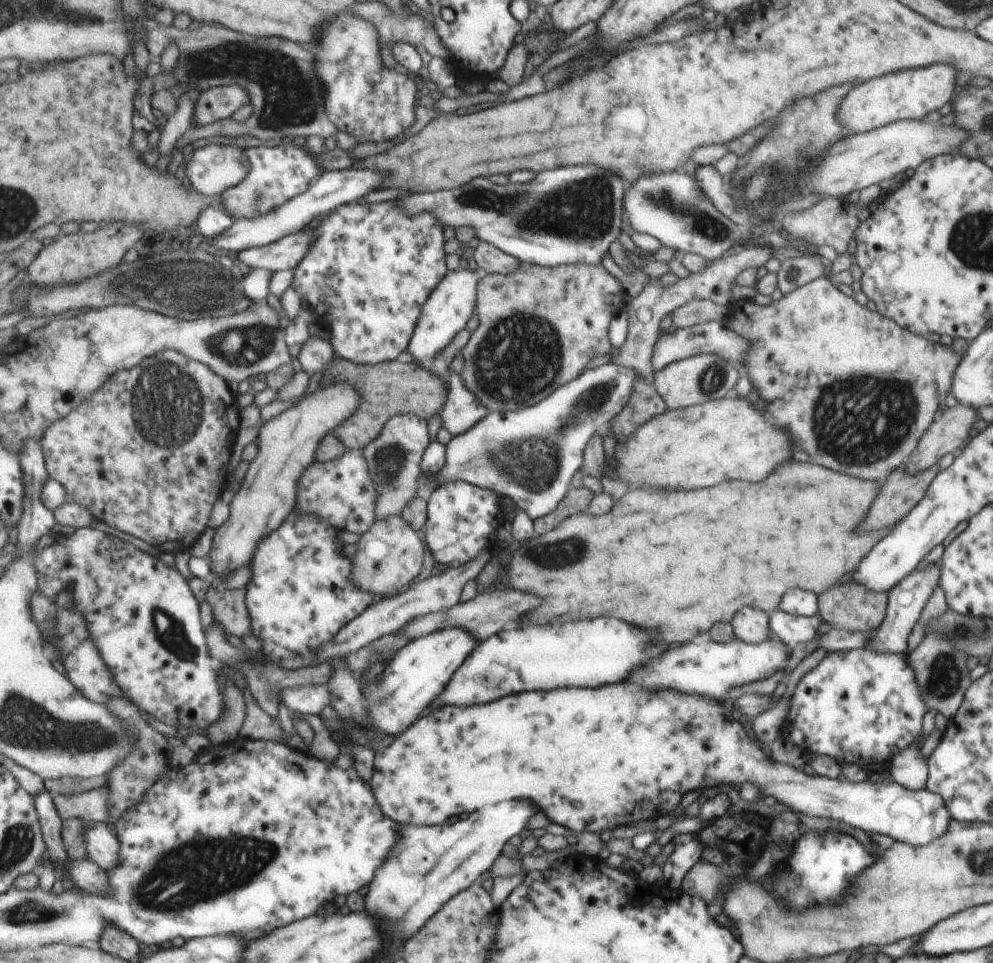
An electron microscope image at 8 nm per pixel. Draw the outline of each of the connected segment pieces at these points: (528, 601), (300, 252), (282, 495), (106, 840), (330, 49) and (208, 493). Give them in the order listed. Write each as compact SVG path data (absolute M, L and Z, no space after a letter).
M493 588L491 592L478 593L474 598L465 602L458 602L447 610L417 616L417 618L413 618L404 624L398 632L407 636L407 641L411 641L415 638L421 638L421 636L427 636L436 630L455 627L465 628L465 632L471 632L473 636L477 636L477 640L483 640L483 638L489 638L491 634L497 634L505 624L515 622L519 614L535 608L535 604L539 604L539 600L531 594L525 594L525 592L519 594L519 592L511 592L511 590Z
M305 229L301 232L295 232L281 238L267 246L261 248L250 248L241 251L237 259L249 266L252 270L271 270L271 272L279 272L279 270L296 269L307 256L307 248L313 242L313 232Z
M321 383L314 392L305 394L299 402L261 426L256 438L259 454L249 464L231 501L229 518L214 532L212 549L206 556L220 580L227 580L237 568L249 567L259 542L287 520L300 495L301 476L317 462L317 451L325 436L351 419L360 408L361 400L362 394L349 384Z
M89 821L83 828L89 857L107 872L121 866L121 842L105 823Z
M343 12L335 16L329 22L329 26L323 28L321 36L321 52L319 52L319 78L327 86L325 96L325 110L331 122L337 126L337 130L353 136L360 142L390 142L391 138L399 132L403 132L413 122L413 102L415 102L415 86L411 80L405 78L403 70L387 70L381 66L381 60L377 56L377 44L379 33L373 24L364 17L357 16L355 12Z
M177 350L161 352L160 355L151 356L135 368L117 372L111 379L107 380L96 394L90 397L87 403L81 404L77 412L71 412L57 424L53 424L43 439L43 454L45 455L47 470L53 480L61 481L68 491L69 500L77 502L93 514L93 516L109 526L134 538L144 540L165 553L177 553L193 548L205 532L209 532L209 518L213 512L215 500L220 498L223 492L223 484L215 482L221 480L225 474L229 474L231 466L231 446L235 442L241 416L239 416L238 400L233 398L224 377L213 372L207 364L197 363L197 360L187 358L183 352Z

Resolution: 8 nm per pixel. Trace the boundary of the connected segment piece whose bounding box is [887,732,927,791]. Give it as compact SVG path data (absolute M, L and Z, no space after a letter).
M923 732L911 746L897 752L887 768L895 784L903 788L916 791L924 788L927 778L926 759L920 754Z

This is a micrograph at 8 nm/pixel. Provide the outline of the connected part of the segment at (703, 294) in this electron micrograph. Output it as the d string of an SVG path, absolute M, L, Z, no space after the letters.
M749 245L737 248L730 253L721 255L717 260L710 260L705 264L705 268L697 274L690 274L689 277L682 278L674 285L667 285L664 288L653 289L651 282L646 282L642 290L635 296L629 296L625 302L625 313L627 314L627 333L624 342L619 347L609 348L609 364L620 364L622 367L637 368L641 376L649 380L651 376L651 350L657 340L659 320L666 314L670 314L673 309L693 300L693 298L703 298L711 300L715 304L724 307L733 301L731 296L731 286L736 282L735 278L738 272L748 267L759 267L770 258L773 258L773 249L760 246Z

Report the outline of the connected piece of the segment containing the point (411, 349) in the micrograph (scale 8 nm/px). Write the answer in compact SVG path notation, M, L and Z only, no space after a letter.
M460 265L459 269L449 270L427 302L424 303L417 326L406 347L413 364L428 367L431 360L451 342L451 338L469 320L469 316L473 312L473 304L475 304L475 278L473 278L473 272L461 270L461 268L469 267Z

